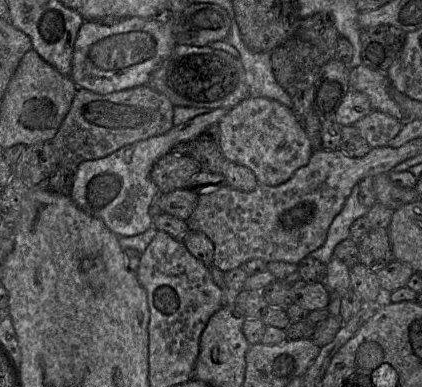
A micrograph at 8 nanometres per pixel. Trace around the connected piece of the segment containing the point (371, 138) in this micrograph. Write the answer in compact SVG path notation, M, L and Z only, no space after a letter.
M373 110L353 124L372 148L385 147L400 132L403 122Z

